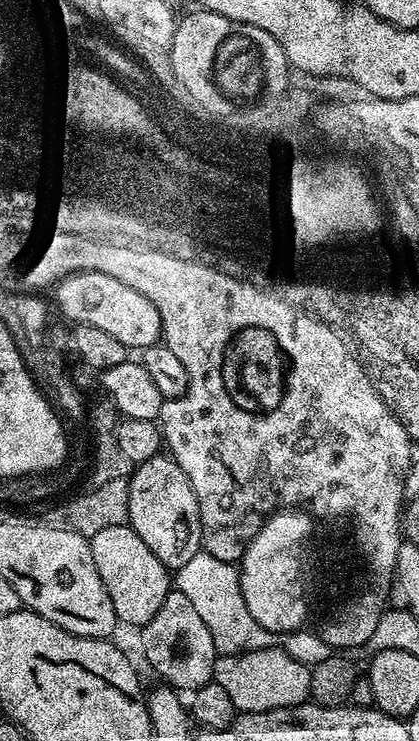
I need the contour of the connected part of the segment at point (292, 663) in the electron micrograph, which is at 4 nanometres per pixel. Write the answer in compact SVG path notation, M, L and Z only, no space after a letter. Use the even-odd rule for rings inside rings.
M279 646L259 648L253 652L241 652L234 656L217 655L212 668L215 683L230 694L237 713L270 712L276 708L288 708L309 699L311 674L309 665L297 660L291 651L283 652Z

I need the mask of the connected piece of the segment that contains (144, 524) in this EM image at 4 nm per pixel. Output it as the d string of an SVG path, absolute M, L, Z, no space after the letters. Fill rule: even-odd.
M157 454L146 462L135 465L133 476L127 477L128 482L128 524L136 531L138 538L150 546L154 558L162 562L169 570L178 570L194 558L194 554L201 551L200 543L200 511L194 490L182 474L182 470L177 466L176 461L167 454Z

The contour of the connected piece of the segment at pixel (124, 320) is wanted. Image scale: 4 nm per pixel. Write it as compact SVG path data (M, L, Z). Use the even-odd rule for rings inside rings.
M75 272L55 285L56 300L64 316L76 324L98 326L118 338L130 350L139 350L161 339L158 310L138 290L134 290L100 272Z

